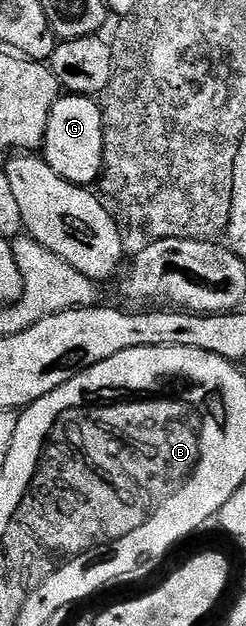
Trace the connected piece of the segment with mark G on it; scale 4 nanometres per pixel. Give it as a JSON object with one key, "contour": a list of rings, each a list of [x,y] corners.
{"contour":[[[61,94],[56,100],[54,109],[50,109],[50,121],[46,121],[46,133],[44,134],[44,146],[42,157],[66,181],[70,181],[79,187],[91,188],[92,182],[101,178],[104,169],[104,109],[93,96]]]}

